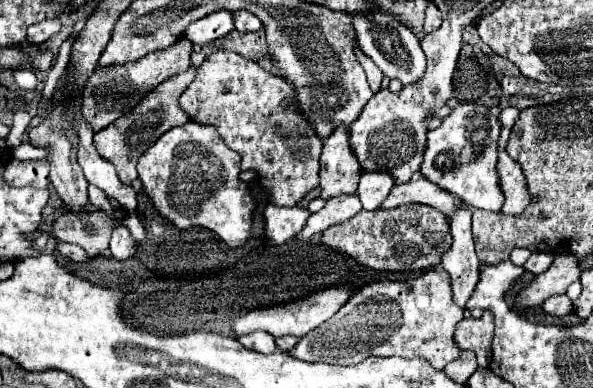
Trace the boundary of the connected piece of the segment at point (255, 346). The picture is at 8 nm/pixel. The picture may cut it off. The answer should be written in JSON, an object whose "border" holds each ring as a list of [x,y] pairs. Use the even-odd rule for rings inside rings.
{"border":[[[256,331],[256,333],[250,333],[250,335],[242,335],[242,337],[238,337],[238,341],[242,343],[242,347],[258,351],[258,353],[264,353],[264,355],[270,355],[270,353],[276,351],[274,337],[268,335],[268,333],[262,333],[262,331]]]}

